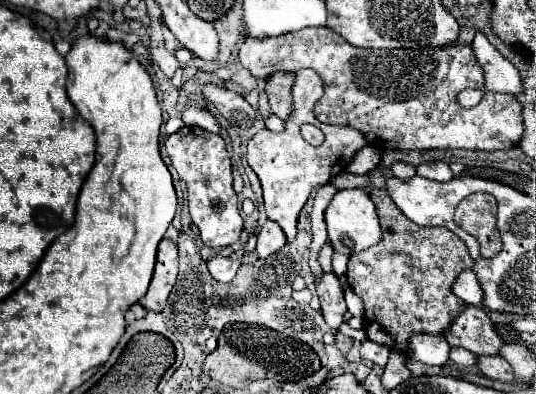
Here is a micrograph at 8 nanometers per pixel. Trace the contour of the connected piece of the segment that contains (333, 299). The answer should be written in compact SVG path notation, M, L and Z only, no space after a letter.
M324 274L318 282L318 298L322 304L322 316L326 324L332 330L338 330L344 324L344 314L346 314L346 302L344 302L344 292L340 288L340 282L336 274Z

